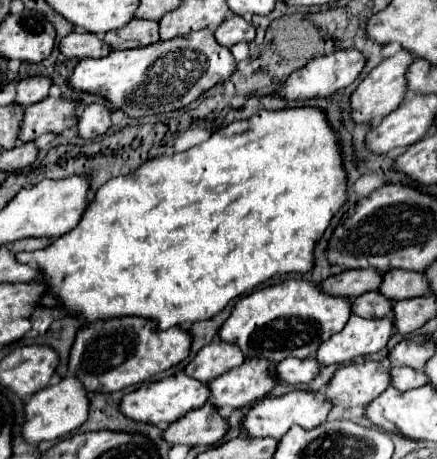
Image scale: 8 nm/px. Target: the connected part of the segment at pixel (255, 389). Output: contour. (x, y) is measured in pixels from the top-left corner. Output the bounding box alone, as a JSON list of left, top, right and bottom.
[208,360,274,408]

